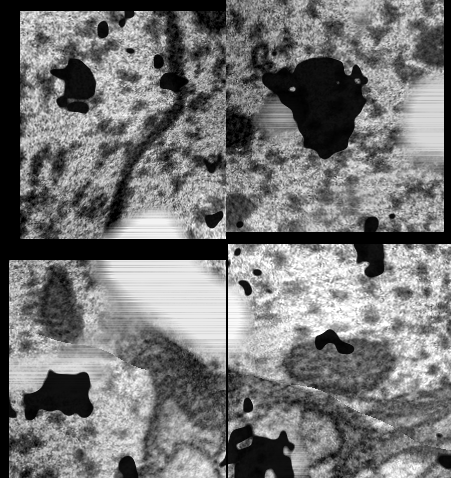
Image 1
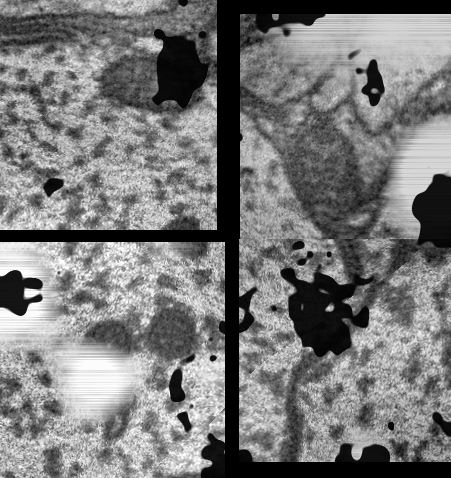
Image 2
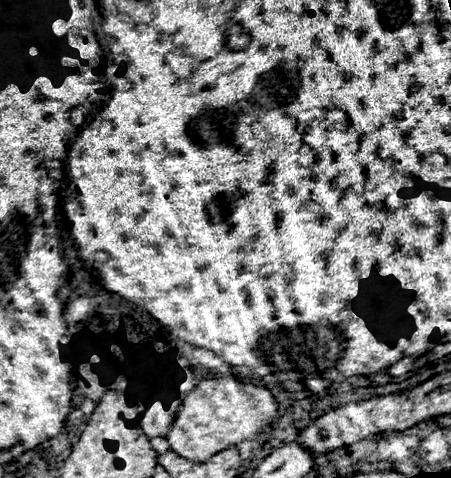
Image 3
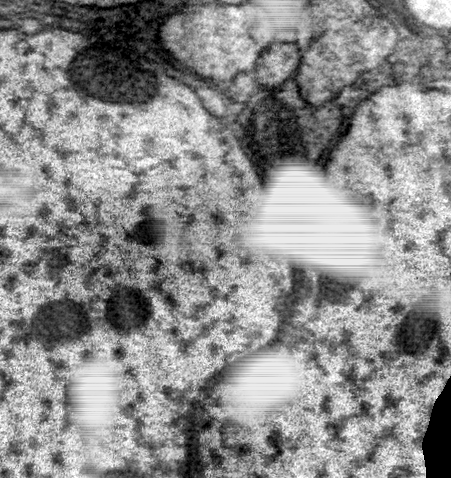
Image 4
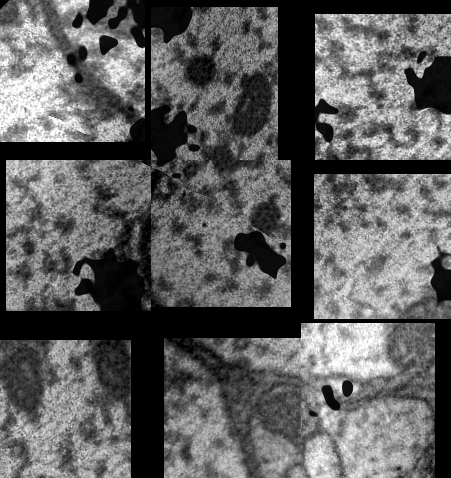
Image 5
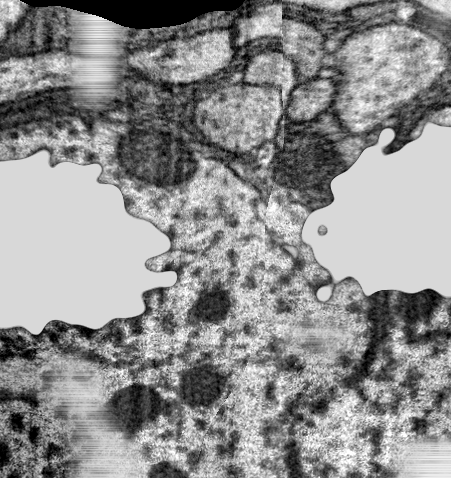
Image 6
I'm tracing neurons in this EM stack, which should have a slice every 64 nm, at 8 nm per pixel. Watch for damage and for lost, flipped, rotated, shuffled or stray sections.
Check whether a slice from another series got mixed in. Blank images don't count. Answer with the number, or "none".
none

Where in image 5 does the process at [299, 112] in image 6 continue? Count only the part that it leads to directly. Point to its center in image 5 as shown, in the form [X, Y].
[321, 460]

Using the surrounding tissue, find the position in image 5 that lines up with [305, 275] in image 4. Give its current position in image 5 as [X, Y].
[171, 347]

